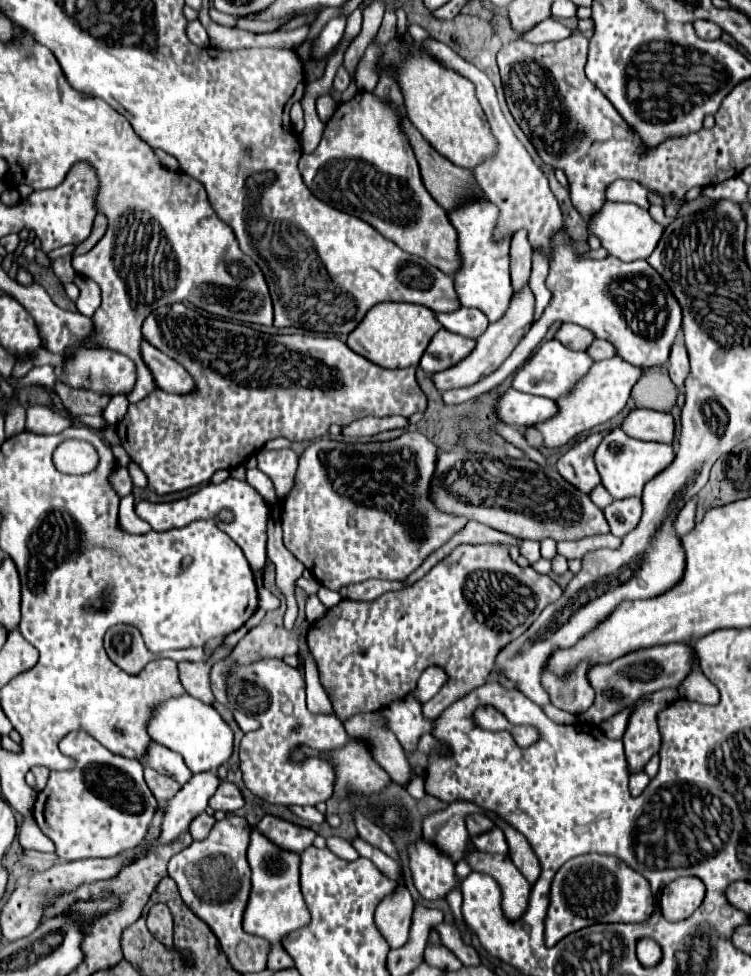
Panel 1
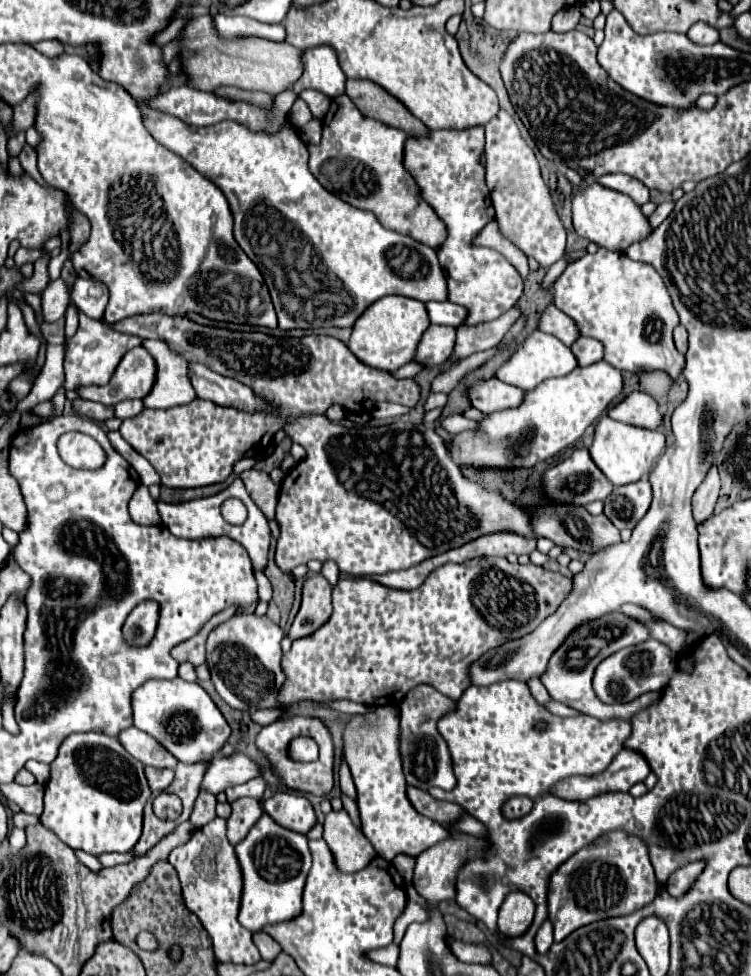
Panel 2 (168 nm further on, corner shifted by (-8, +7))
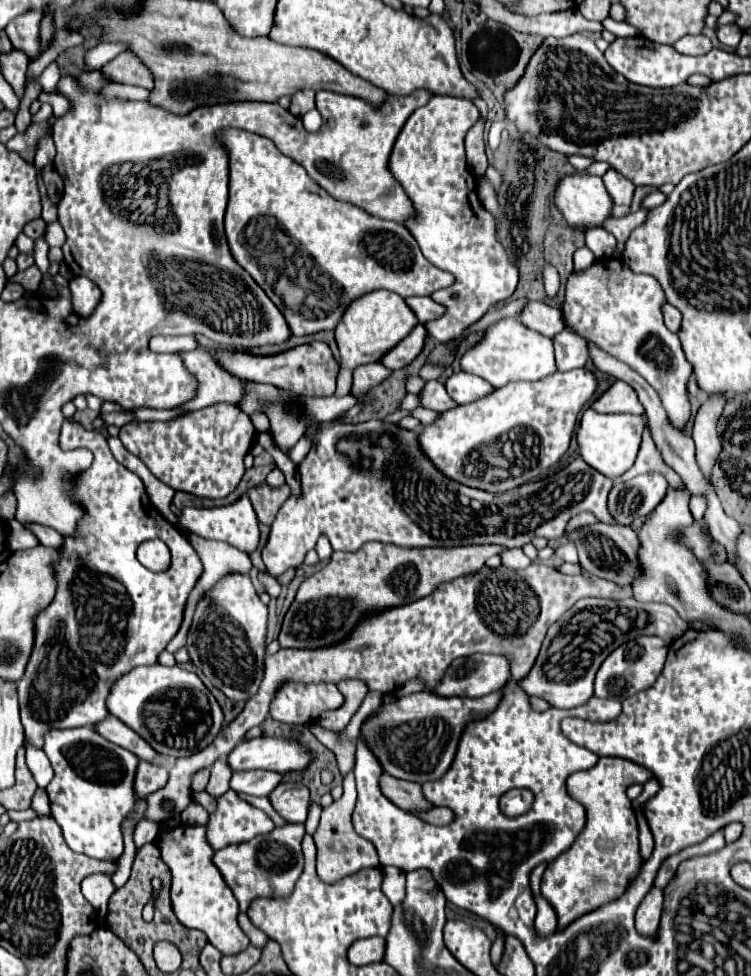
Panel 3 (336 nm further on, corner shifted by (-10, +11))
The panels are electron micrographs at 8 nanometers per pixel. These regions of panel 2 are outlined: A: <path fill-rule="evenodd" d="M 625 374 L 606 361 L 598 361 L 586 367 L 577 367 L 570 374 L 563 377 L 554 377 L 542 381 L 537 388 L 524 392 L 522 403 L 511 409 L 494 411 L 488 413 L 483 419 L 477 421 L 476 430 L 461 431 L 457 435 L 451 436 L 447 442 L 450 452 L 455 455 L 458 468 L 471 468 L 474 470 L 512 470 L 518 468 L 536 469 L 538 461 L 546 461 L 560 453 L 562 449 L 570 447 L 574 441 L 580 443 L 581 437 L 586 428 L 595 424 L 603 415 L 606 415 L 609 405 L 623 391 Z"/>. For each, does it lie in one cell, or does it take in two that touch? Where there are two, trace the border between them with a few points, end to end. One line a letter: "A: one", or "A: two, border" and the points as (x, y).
A: one

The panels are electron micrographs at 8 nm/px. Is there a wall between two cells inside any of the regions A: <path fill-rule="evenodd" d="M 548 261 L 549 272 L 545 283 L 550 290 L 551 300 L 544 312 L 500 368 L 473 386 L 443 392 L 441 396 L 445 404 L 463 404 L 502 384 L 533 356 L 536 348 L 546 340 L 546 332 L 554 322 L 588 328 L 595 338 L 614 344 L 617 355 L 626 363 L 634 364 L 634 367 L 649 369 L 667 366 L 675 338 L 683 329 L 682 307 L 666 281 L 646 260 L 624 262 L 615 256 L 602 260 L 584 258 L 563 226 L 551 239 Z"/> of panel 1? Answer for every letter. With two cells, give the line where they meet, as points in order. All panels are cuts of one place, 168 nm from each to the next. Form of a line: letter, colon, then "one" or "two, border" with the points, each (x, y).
A: one

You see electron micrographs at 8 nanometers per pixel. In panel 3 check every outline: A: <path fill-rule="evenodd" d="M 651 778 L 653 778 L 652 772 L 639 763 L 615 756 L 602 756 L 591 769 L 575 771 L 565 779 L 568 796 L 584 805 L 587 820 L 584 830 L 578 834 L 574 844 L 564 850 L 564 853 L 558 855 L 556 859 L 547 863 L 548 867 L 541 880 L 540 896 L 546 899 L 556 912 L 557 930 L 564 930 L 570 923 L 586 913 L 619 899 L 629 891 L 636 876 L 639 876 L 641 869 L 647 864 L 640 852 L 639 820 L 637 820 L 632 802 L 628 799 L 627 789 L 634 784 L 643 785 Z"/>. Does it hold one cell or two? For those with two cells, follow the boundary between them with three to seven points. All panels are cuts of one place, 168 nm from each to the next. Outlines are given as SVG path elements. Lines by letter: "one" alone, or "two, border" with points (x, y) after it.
A: one

